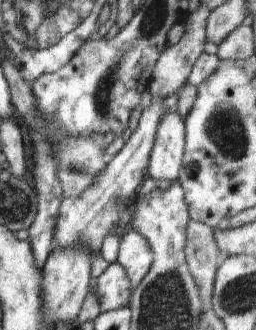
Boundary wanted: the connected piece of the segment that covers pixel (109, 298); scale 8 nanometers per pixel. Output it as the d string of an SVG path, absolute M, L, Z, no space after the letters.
M117 262L109 266L94 279L97 281L95 294L101 313L127 307L131 299L131 285L123 265Z

